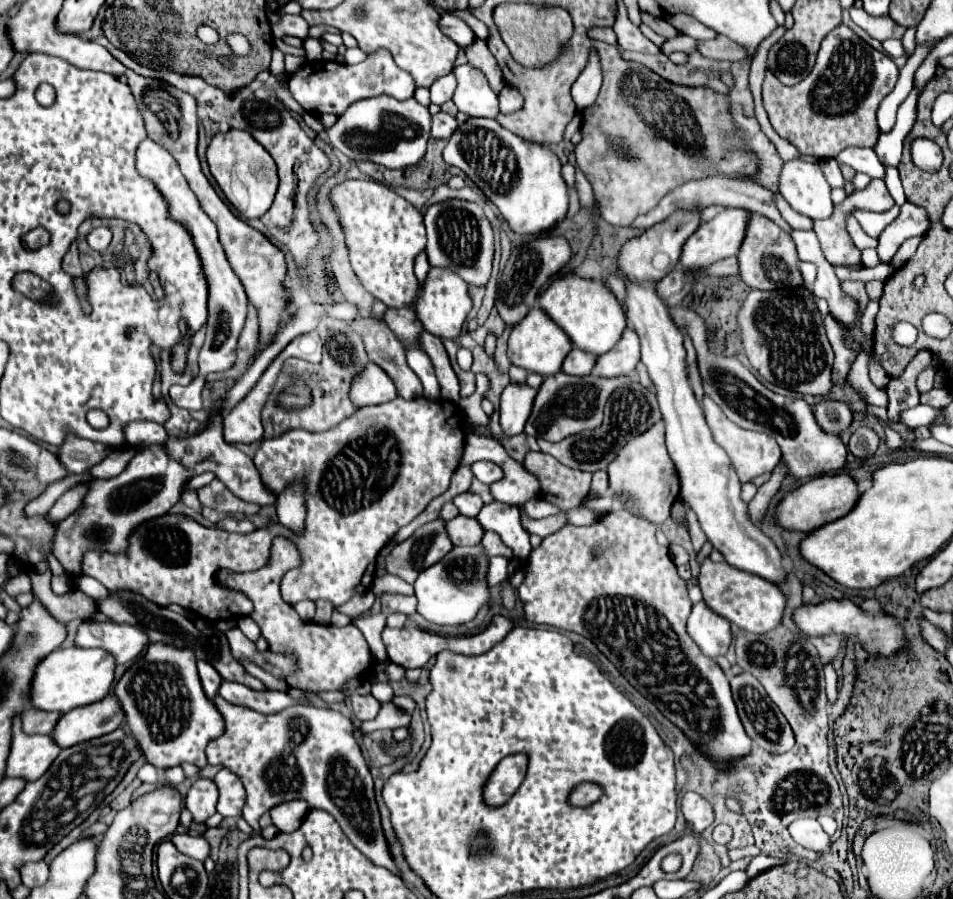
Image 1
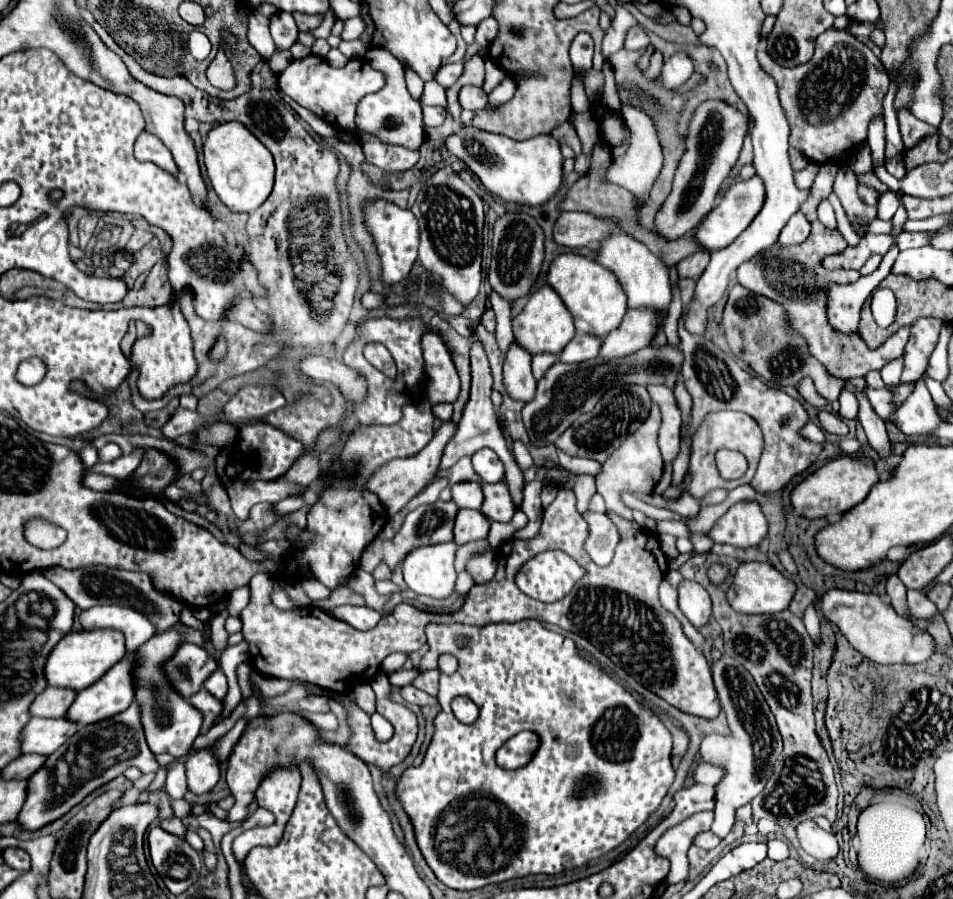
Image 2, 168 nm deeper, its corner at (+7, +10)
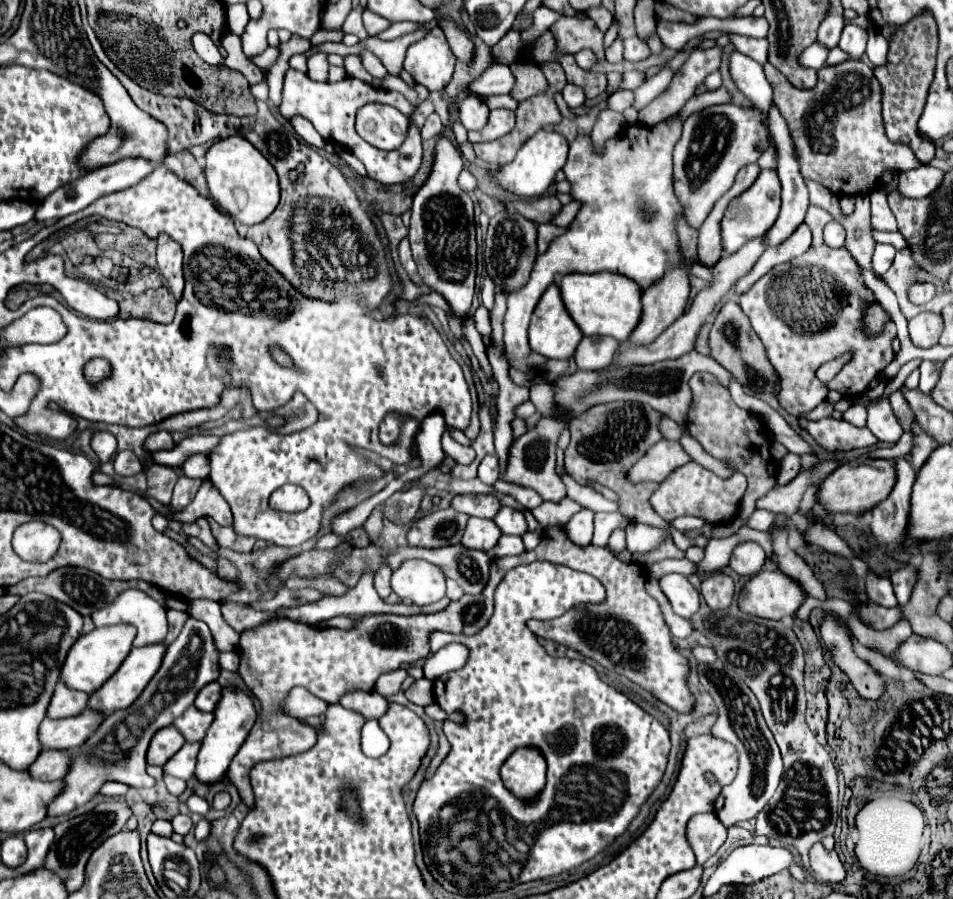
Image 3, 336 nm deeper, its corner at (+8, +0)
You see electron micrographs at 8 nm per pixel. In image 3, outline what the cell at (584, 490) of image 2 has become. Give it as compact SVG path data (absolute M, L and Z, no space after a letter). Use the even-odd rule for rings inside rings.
M582 507L576 515L570 517L570 521L566 523L566 533L568 537L578 543L578 545L588 545L592 539L592 519L594 513L586 507Z

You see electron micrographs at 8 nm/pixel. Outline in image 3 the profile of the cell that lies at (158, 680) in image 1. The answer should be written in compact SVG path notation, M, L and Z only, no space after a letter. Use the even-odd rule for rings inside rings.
M172 725L162 727L152 737L152 743L148 747L148 765L162 767L184 743L186 743L186 739L184 739L184 735L180 735L180 731L176 731L176 727L172 727Z

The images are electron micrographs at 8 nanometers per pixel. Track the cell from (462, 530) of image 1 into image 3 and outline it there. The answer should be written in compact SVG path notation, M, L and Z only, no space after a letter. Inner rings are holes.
M470 517L460 543L464 547L468 547L468 549L490 551L496 545L496 541L498 541L500 535L502 535L502 531L496 527L496 523L492 519Z

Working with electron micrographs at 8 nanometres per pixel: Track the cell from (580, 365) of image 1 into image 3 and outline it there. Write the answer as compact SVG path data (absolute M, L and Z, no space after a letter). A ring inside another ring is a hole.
M584 337L576 347L574 359L580 371L598 371L612 363L618 351L618 341L610 337Z

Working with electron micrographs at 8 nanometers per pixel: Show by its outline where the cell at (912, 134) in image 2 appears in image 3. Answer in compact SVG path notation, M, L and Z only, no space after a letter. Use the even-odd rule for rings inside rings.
M916 15L916 19L910 19L908 23L904 23L904 27L896 27L890 39L888 61L880 67L874 67L874 75L882 85L882 111L886 135L894 143L908 145L920 163L930 163L936 153L936 145L918 133L918 119L922 115L924 99L928 97L928 87L932 83L936 67L936 51L936 19L932 19L932 15Z

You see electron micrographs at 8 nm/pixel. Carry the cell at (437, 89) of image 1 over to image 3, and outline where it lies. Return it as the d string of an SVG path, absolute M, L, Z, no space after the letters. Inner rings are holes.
M494 61L478 79L474 79L468 89L480 95L500 95L500 93L510 93L514 85L514 75L508 65Z

